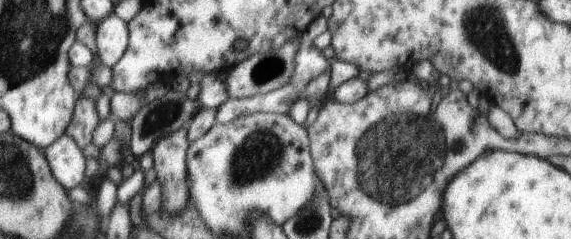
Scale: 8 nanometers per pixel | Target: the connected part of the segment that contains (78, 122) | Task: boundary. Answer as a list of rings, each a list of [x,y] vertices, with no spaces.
[[[80,98],[80,102],[77,104],[76,114],[68,129],[68,134],[76,139],[82,148],[89,147],[93,143],[95,131],[101,123],[100,108],[100,102],[95,99]]]

